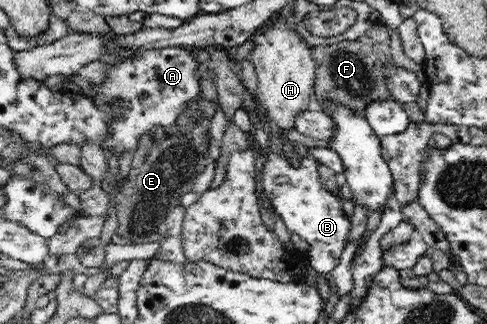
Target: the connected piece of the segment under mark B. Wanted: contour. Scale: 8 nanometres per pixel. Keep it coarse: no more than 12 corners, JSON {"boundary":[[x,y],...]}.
{"boundary":[[268,154],[270,211],[308,242],[311,266],[338,266],[353,222],[317,162]]}

